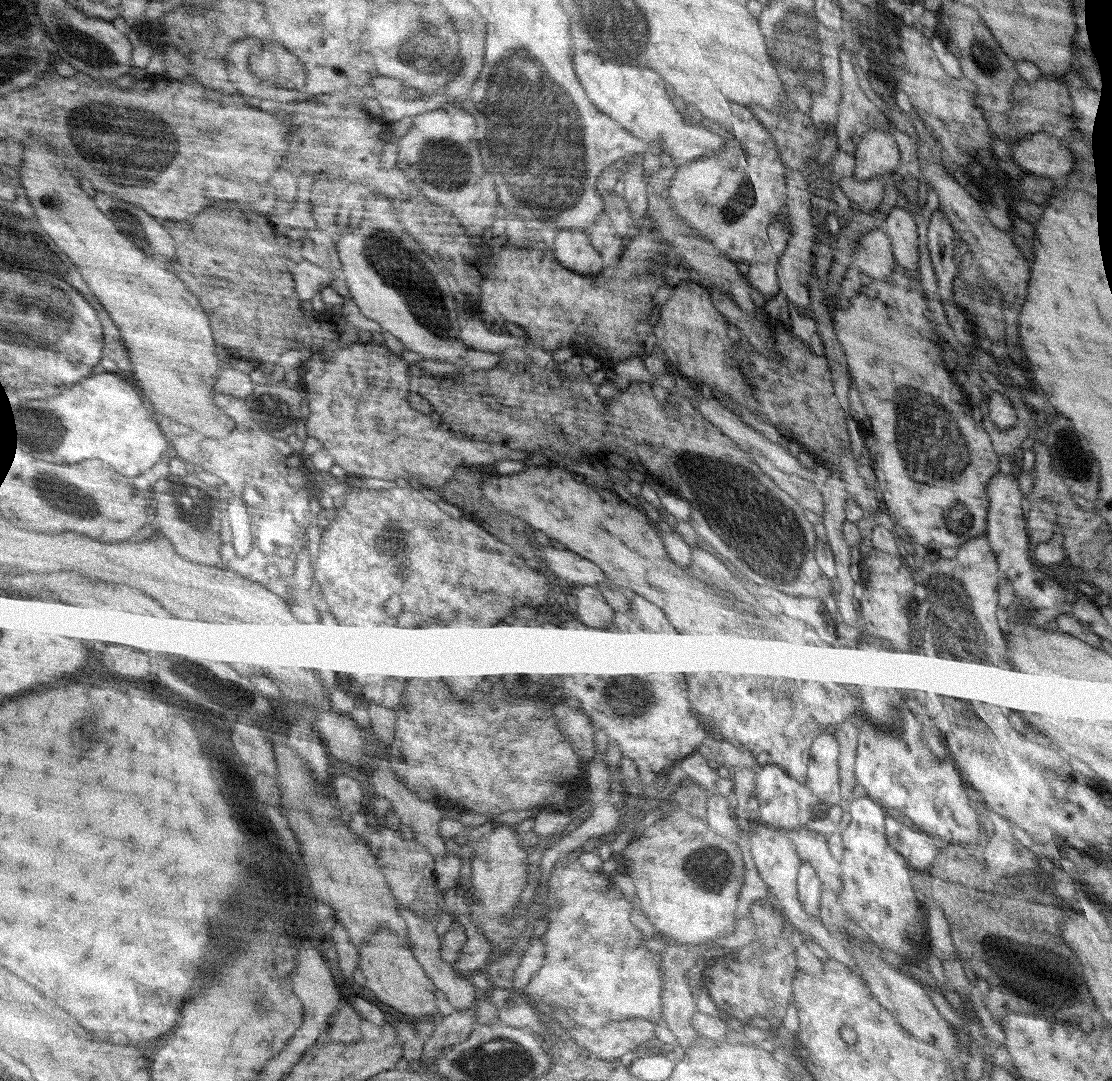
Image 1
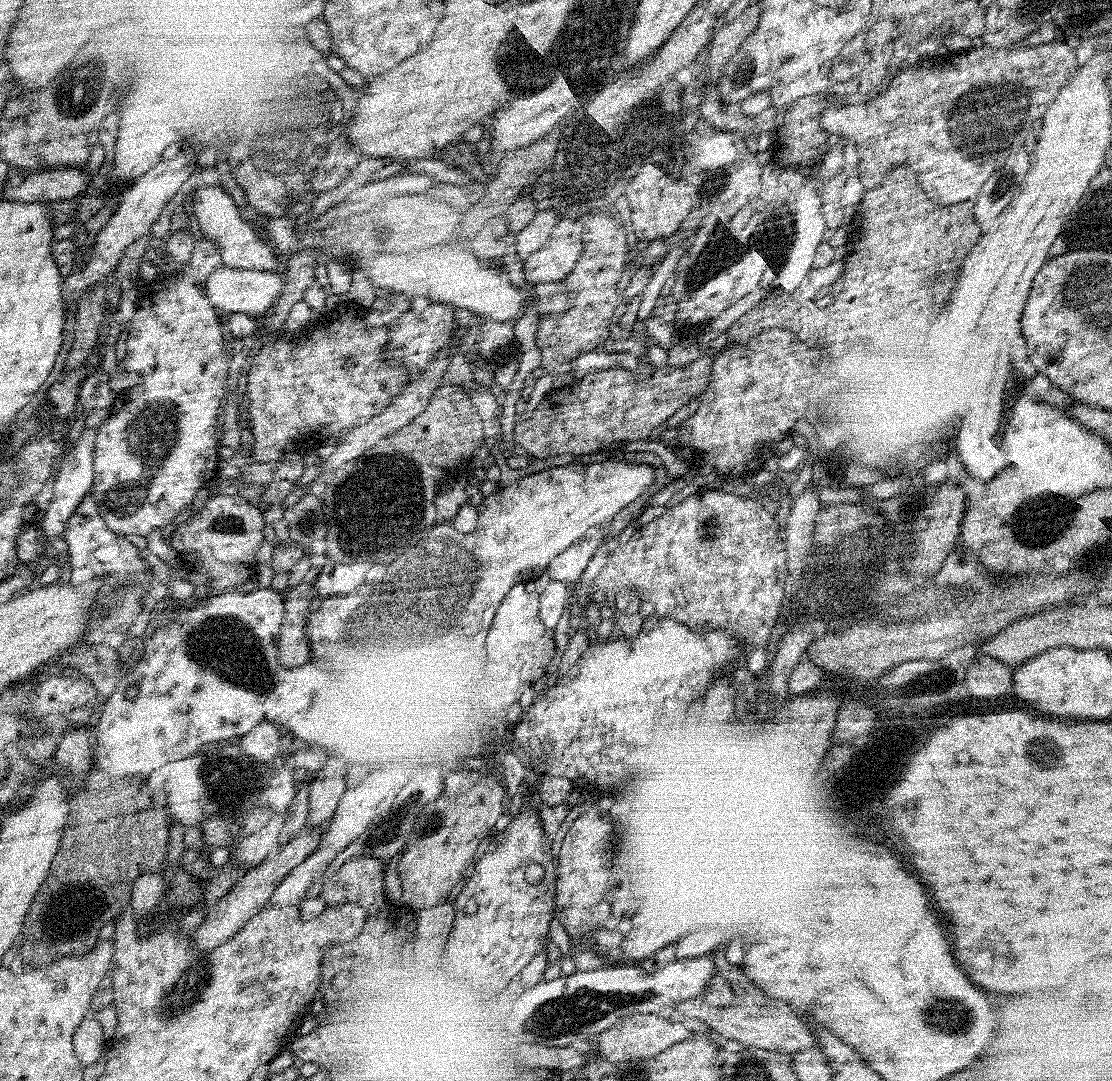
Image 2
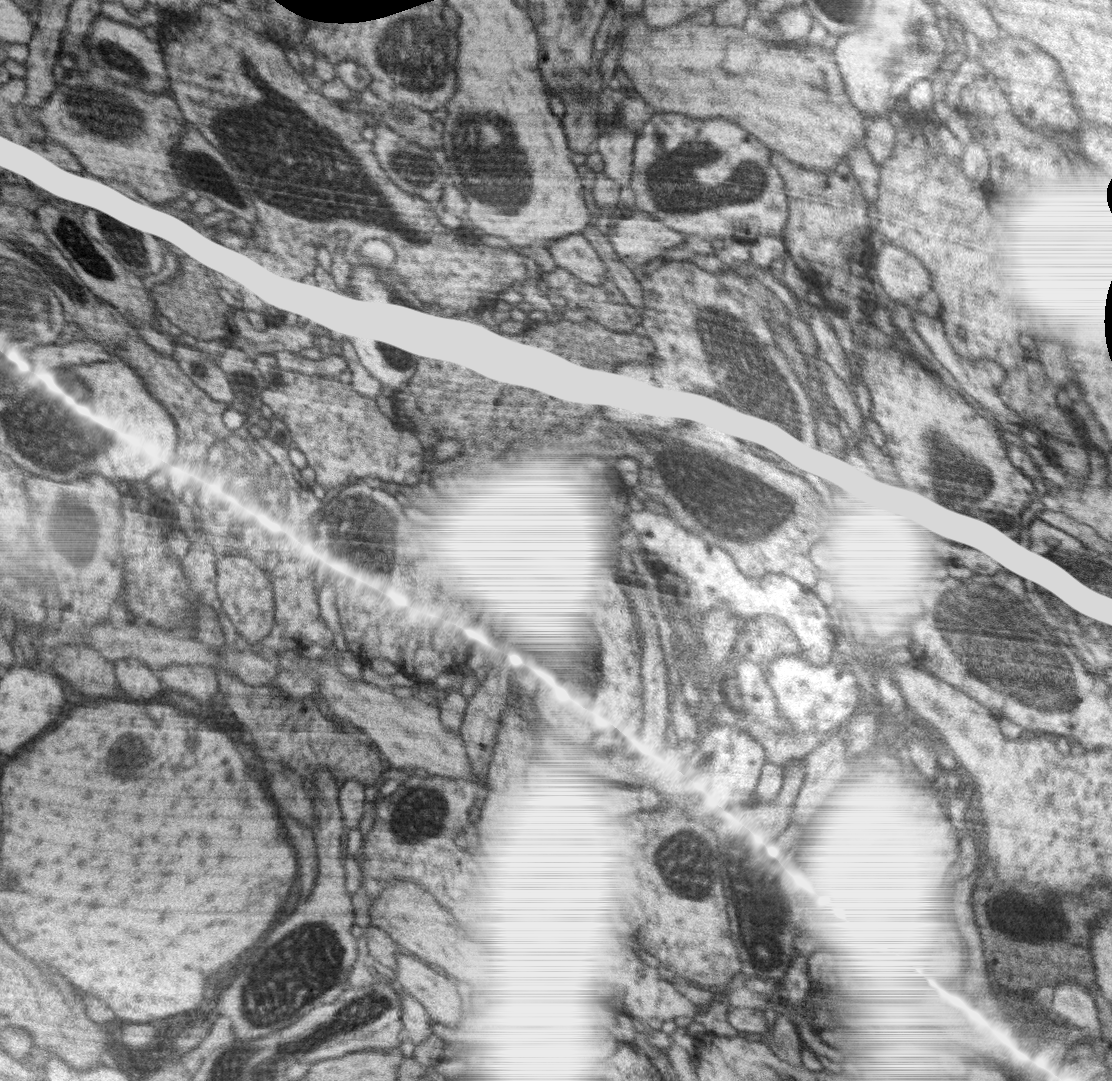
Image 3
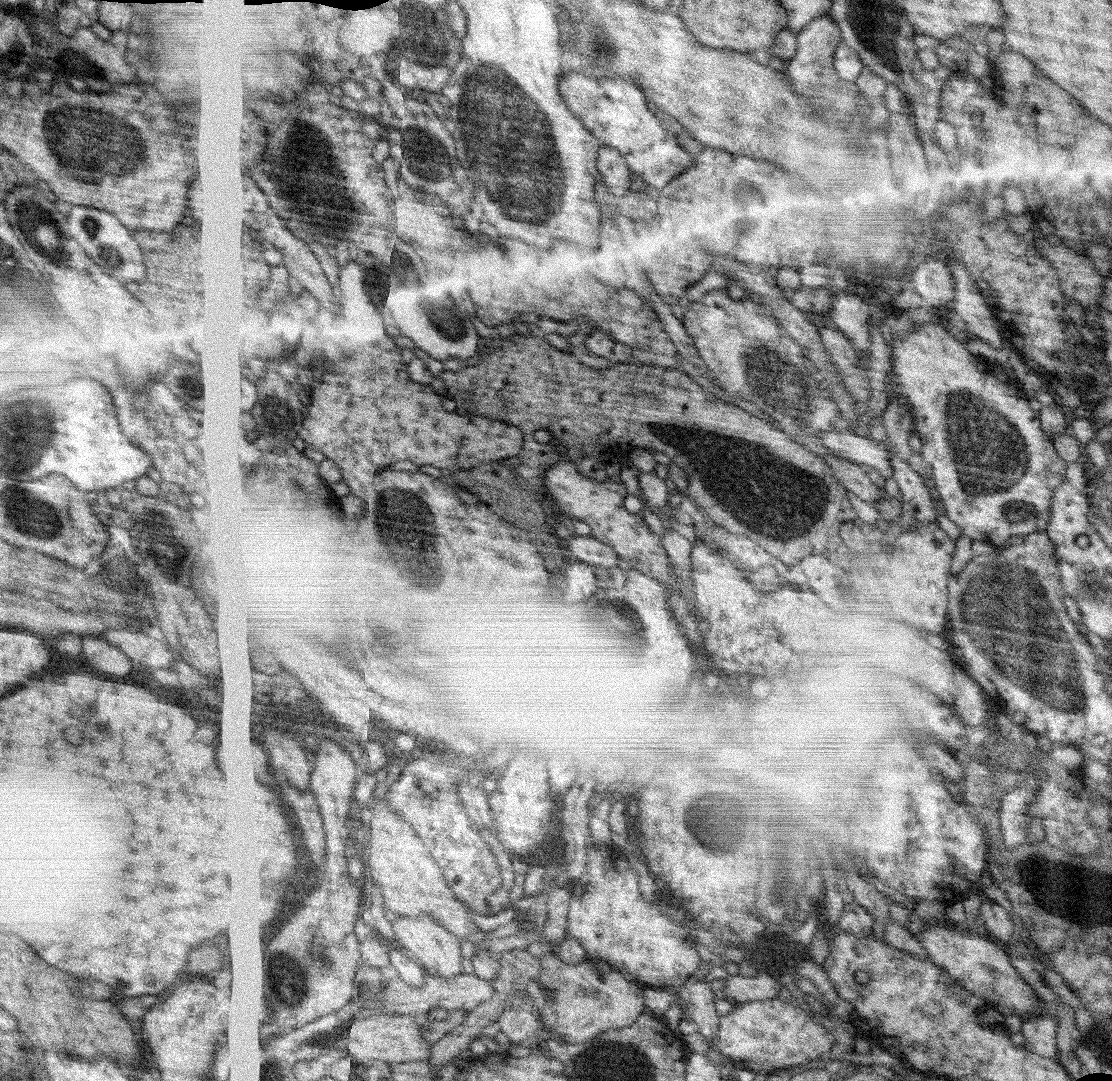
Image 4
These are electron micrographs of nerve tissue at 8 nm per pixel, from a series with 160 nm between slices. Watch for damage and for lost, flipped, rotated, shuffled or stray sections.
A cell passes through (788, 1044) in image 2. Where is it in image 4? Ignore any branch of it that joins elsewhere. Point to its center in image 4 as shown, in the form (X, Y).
(466, 992)

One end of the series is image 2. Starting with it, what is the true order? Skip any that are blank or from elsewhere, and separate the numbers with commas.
2, 1, 4, 3

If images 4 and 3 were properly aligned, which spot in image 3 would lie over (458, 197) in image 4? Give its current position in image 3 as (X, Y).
(439, 199)

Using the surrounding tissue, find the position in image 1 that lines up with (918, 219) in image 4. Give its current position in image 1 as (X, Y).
(874, 193)

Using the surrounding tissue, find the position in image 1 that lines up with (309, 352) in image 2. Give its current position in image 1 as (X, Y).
(786, 351)

